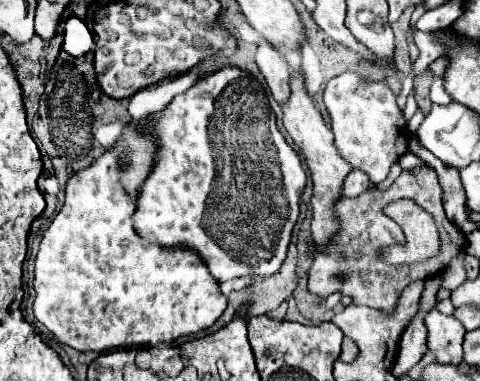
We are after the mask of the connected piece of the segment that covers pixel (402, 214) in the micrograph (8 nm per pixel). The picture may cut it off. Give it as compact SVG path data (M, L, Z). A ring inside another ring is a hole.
M398 199L384 207L384 213L394 219L408 243L406 247L380 249L380 259L390 265L414 265L432 259L440 251L440 235L434 217L412 199Z

